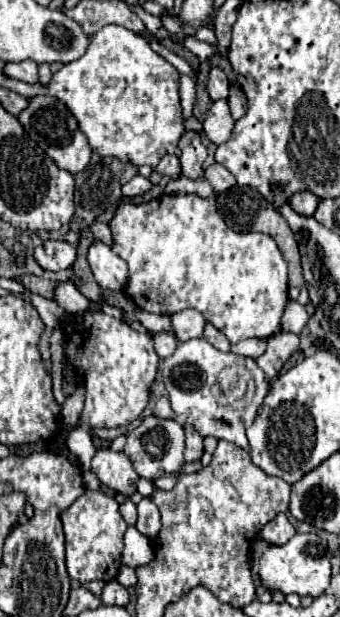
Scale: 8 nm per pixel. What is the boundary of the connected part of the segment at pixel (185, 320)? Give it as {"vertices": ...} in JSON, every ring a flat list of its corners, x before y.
{"vertices":[[181,310,171,316,173,330,181,342,191,338,201,338,205,330,205,318,197,310]]}

